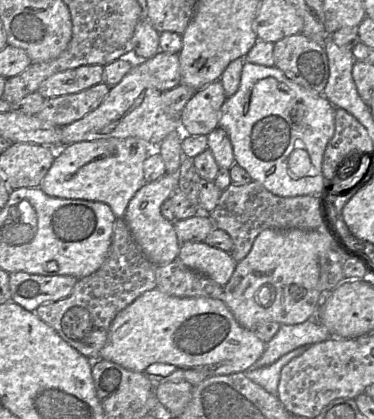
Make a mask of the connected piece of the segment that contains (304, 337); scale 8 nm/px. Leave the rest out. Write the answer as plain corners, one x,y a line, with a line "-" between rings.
313,318
294,325
281,325
273,338
266,343
260,358
247,370
271,365
284,354
300,346
309,346
330,337
332,336
329,331
322,324
315,323

